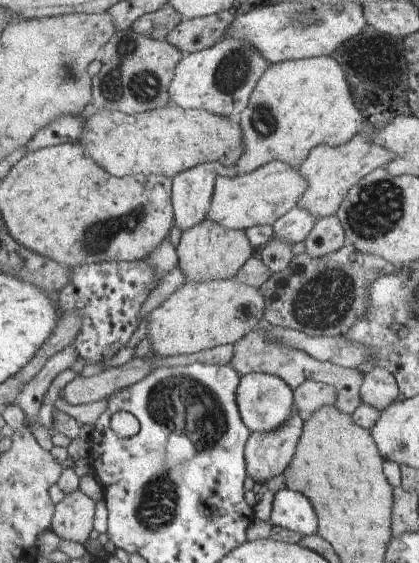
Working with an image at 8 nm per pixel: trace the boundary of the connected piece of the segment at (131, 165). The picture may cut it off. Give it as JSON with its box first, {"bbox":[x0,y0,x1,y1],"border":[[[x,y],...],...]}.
{"bbox":[82,104,245,180],"border":[[[177,104],[149,110],[127,116],[121,111],[98,109],[88,118],[86,132],[82,134],[83,146],[95,162],[115,176],[133,176],[133,174],[165,175],[173,180],[179,173],[198,167],[203,163],[219,161],[228,167],[237,166],[238,160],[245,154],[244,132],[238,119],[215,114],[207,109],[186,109]]]}

